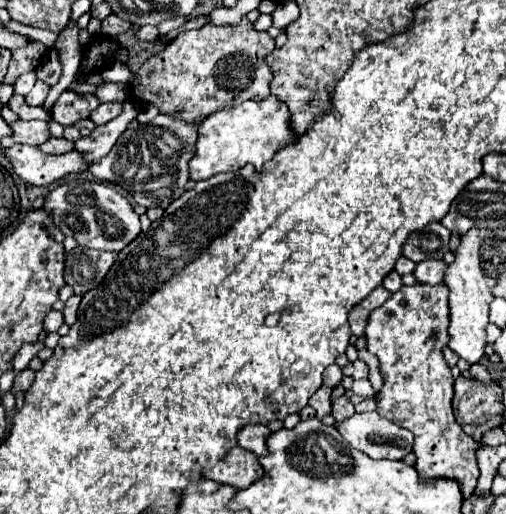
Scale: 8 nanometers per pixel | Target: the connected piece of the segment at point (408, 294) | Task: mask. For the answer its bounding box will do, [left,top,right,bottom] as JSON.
[365,284,479,498]

